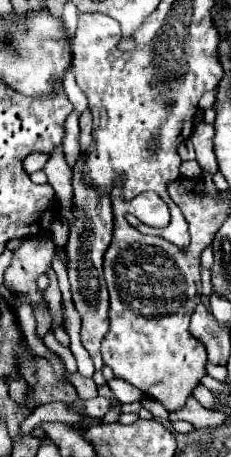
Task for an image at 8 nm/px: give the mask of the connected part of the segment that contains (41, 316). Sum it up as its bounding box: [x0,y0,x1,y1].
[35,311,51,337]

